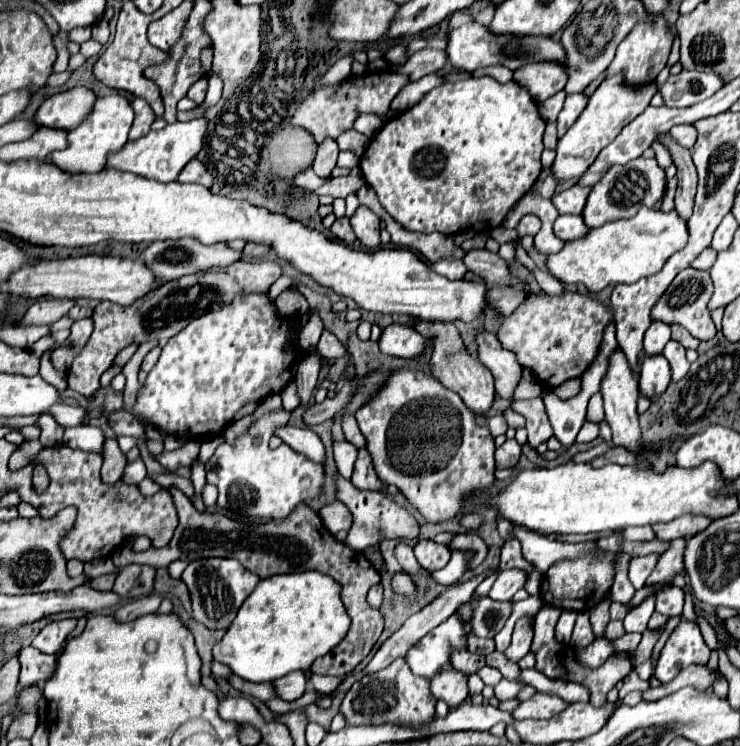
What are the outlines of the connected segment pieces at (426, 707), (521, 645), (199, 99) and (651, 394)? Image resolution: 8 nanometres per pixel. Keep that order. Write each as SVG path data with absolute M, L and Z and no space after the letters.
M395 659L389 667L355 681L341 703L341 713L345 715L347 725L381 725L383 721L421 725L435 717L435 703L437 699L429 691L429 679L413 675L407 661Z
M523 615L523 617L517 619L511 645L505 649L507 659L517 663L521 657L527 655L529 643L531 643L531 637L533 637L533 619L535 619L533 615Z
M201 77L191 89L189 89L189 93L187 93L187 97L189 99L193 99L197 105L201 105L203 103L203 99L205 99L205 93L207 93L207 79L205 77Z
M645 357L639 375L639 393L651 401L661 397L671 381L671 369L667 359L661 357Z

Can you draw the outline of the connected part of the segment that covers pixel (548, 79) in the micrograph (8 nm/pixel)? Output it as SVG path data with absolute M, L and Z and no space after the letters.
M531 63L517 69L513 79L529 91L533 101L543 103L545 99L563 91L567 83L567 71L555 63Z

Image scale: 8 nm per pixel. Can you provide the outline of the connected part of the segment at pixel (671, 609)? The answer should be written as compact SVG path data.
M675 585L659 591L655 595L655 611L665 615L665 617L681 615L681 611L683 611L683 591Z

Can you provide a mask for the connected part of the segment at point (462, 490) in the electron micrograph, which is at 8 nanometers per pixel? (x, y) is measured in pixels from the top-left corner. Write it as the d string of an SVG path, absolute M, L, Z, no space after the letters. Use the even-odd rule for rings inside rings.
M401 361L393 367L385 385L355 413L355 419L367 441L365 447L373 459L377 477L385 485L395 485L427 521L437 523L455 517L467 495L493 485L495 443L487 425L477 425L477 415L461 401L457 393L443 387L425 369L415 367L419 365L413 361Z

